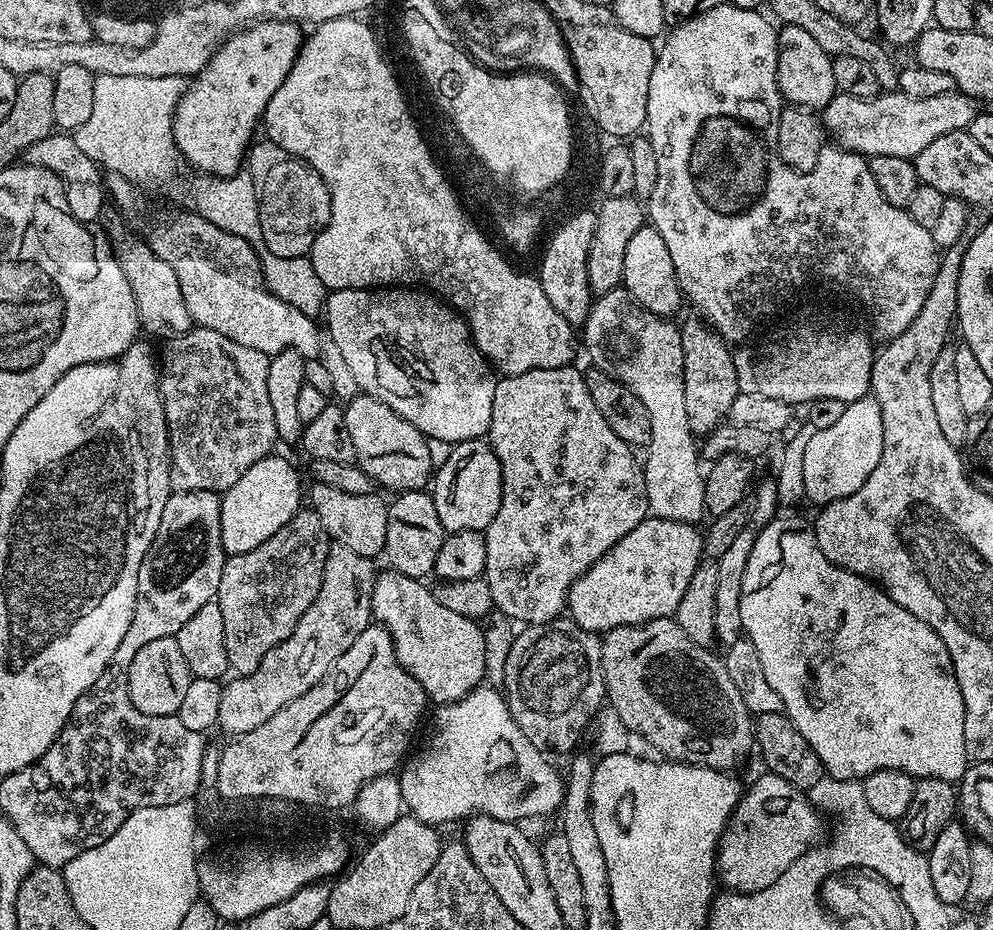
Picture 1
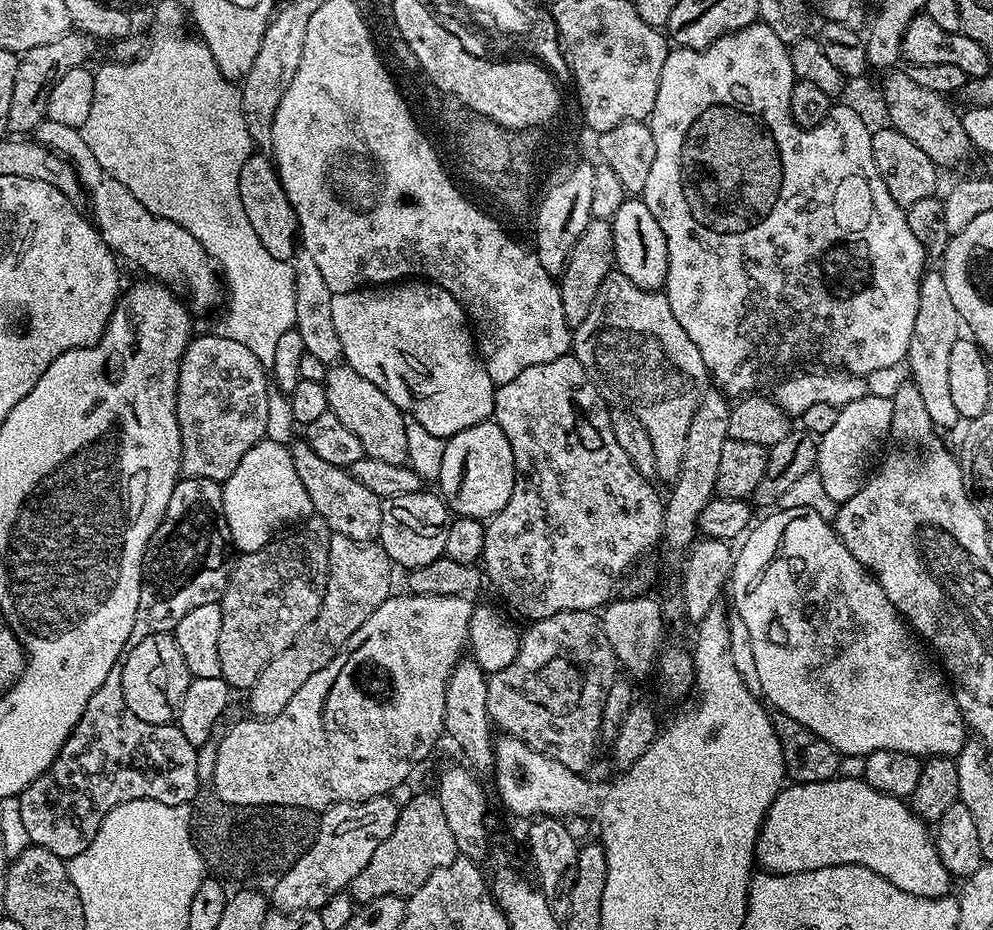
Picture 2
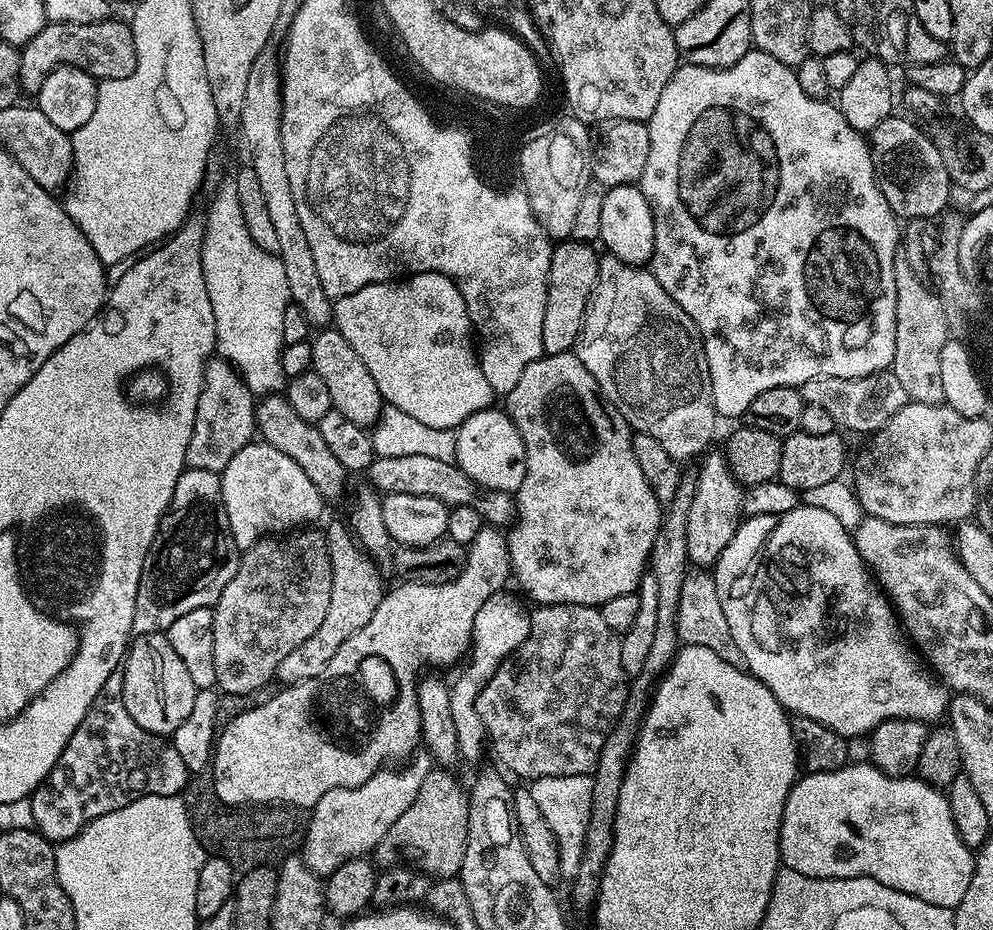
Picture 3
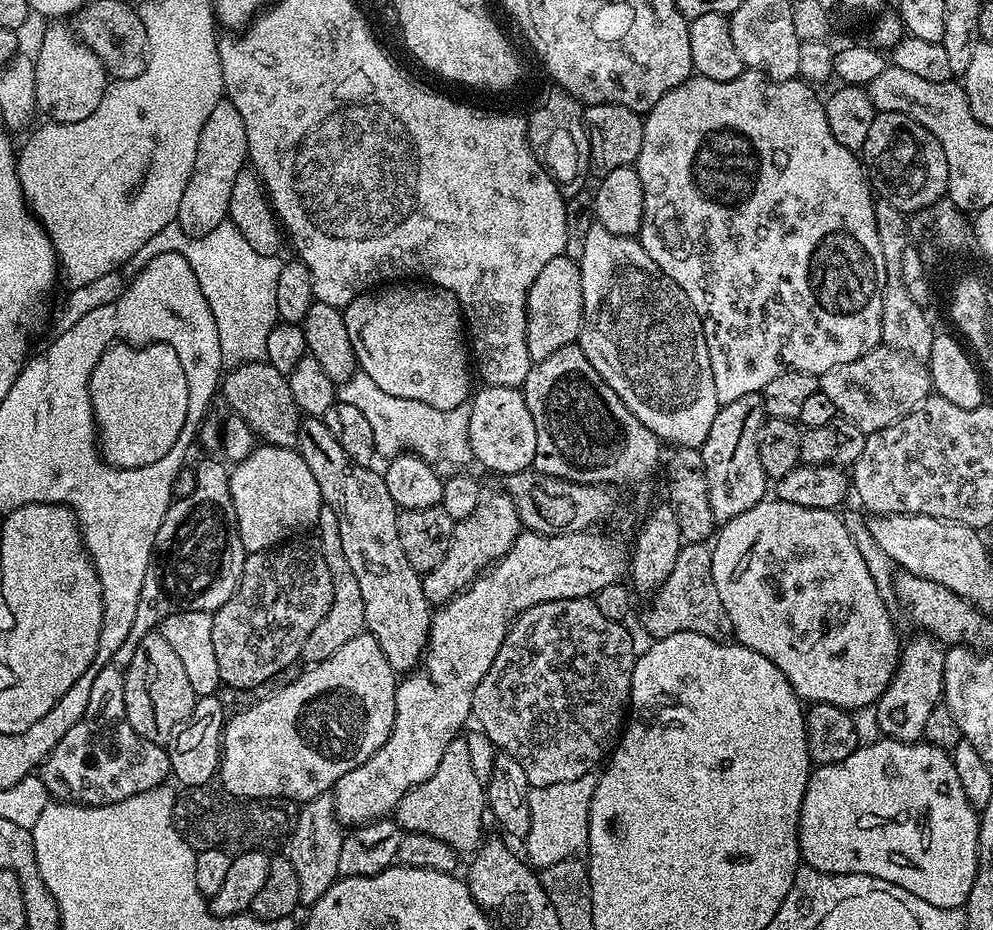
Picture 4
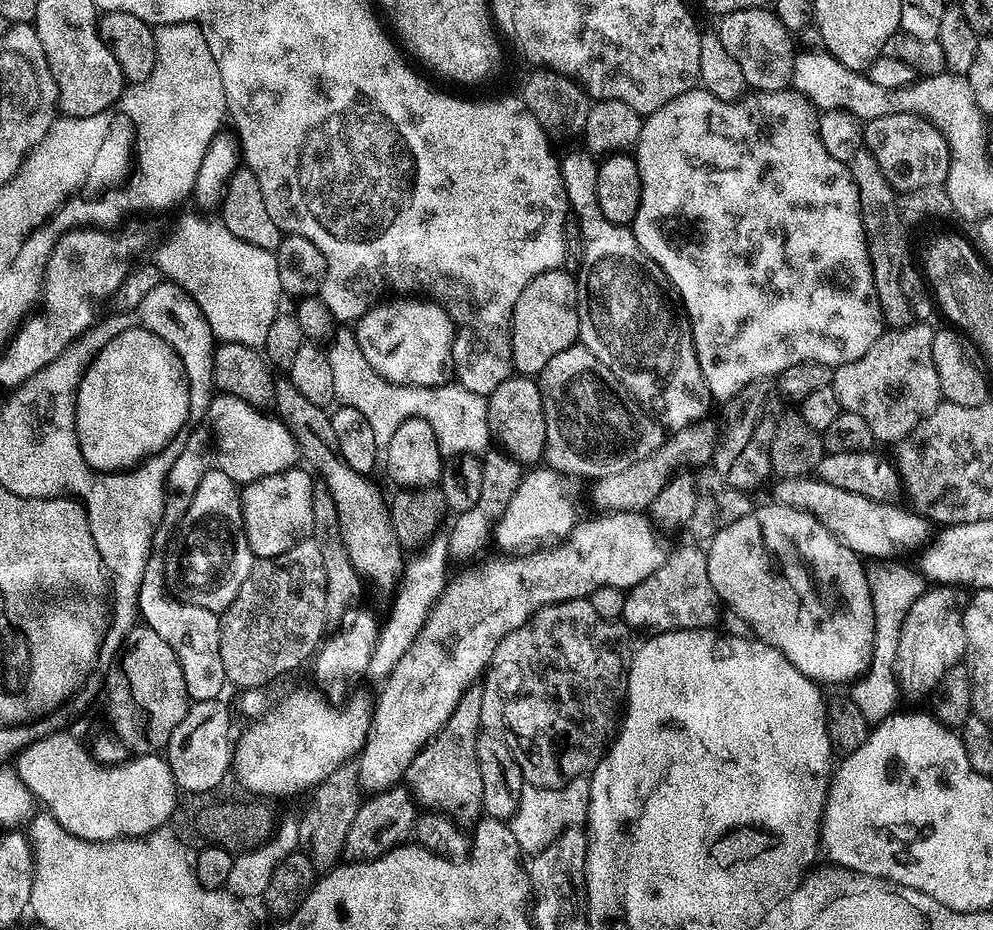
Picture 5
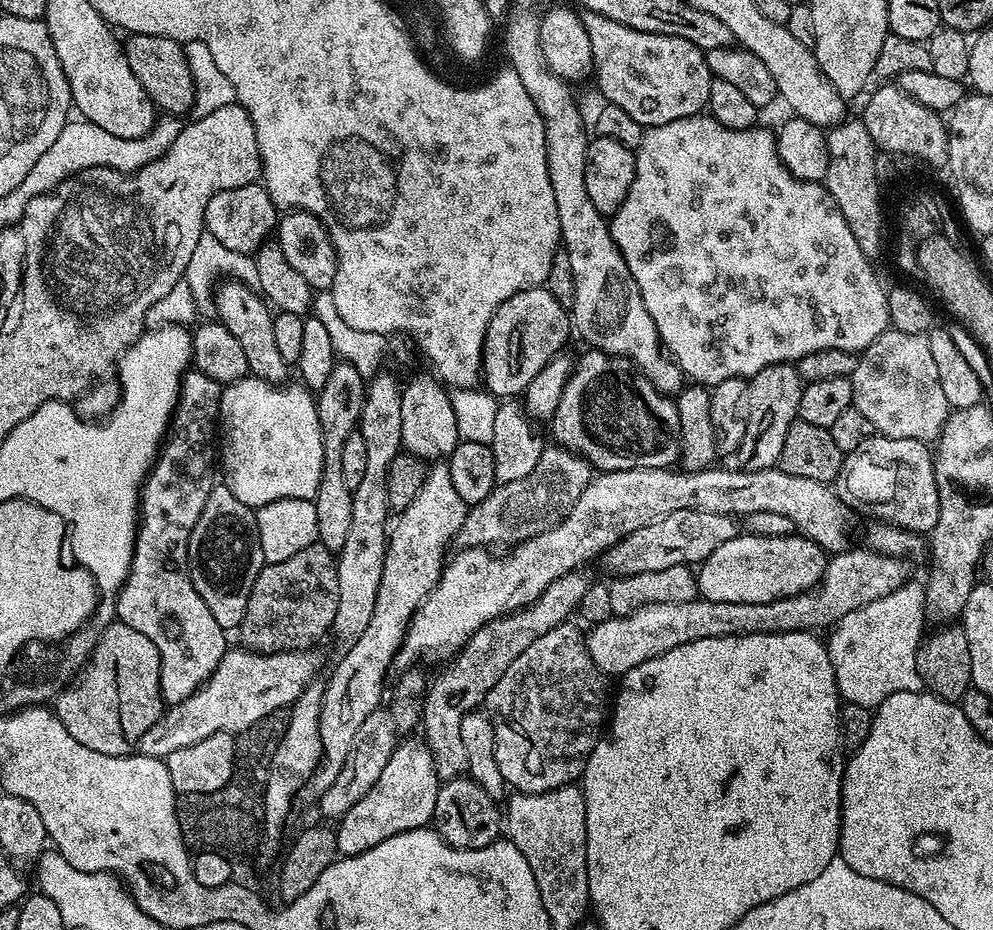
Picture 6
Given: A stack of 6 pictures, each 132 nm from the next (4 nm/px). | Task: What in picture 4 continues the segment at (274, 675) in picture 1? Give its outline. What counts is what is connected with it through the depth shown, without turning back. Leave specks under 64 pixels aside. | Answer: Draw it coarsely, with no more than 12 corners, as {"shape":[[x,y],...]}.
{"shape":[[320,509],[318,551],[334,598],[301,657],[338,654],[365,631],[358,578],[346,562],[334,510]]}

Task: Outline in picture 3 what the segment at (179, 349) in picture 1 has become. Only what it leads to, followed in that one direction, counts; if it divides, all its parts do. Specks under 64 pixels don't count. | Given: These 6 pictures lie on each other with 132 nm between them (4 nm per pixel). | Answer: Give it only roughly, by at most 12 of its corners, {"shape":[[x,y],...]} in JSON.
{"shape":[[213,358],[187,467],[217,474],[257,435],[257,397]]}

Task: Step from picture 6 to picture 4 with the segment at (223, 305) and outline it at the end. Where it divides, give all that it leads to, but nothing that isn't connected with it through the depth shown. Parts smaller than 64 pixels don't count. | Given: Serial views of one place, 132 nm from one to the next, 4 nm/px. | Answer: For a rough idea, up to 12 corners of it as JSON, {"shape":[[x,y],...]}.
{"shape":[[319,416],[296,448],[338,518],[364,627],[393,672],[428,648],[433,609],[379,471]]}

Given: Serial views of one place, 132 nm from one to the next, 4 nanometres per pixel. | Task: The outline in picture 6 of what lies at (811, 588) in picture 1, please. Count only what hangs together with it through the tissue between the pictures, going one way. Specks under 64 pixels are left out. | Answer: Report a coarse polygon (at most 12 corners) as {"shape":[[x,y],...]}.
{"shape":[[803,534],[722,542],[698,568],[714,602],[816,587],[826,553]]}

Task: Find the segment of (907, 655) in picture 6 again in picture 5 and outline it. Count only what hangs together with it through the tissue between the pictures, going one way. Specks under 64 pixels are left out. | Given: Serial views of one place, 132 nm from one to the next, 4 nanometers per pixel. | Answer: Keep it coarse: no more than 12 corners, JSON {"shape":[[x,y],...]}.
{"shape":[[917,574],[871,577],[874,610],[867,668],[848,695],[871,723],[897,707],[892,652],[910,606]]}

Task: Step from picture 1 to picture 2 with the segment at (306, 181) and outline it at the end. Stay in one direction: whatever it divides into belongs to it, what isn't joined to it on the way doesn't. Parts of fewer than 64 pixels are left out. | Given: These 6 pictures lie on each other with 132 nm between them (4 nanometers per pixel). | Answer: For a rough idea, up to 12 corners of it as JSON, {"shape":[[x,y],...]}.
{"shape":[[267,155],[238,178],[246,218],[266,251],[291,261],[296,211]]}

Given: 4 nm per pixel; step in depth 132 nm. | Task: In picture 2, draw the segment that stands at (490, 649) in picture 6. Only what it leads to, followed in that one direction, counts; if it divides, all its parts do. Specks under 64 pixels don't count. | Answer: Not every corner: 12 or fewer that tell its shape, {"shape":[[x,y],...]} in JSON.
{"shape":[[431,791],[402,805],[351,898],[413,896],[456,839]]}

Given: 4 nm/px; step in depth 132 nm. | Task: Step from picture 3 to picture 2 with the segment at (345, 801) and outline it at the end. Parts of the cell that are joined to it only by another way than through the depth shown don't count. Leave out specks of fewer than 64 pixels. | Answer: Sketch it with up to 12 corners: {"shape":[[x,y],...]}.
{"shape":[[401,805],[323,809],[310,850],[271,885],[278,912],[319,910],[366,870]]}

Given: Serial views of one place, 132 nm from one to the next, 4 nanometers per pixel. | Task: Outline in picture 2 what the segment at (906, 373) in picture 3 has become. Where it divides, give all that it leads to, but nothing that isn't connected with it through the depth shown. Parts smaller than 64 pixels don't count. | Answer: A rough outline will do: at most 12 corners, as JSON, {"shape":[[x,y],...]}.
{"shape":[[925,271],[906,355],[937,429],[962,417],[950,350],[962,321],[943,271]]}

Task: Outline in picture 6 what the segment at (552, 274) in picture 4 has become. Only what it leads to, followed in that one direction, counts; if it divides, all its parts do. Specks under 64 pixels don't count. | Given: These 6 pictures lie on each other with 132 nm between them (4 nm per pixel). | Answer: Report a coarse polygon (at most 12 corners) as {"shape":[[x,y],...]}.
{"shape":[[547,287],[506,298],[482,384],[519,397],[574,325]]}

